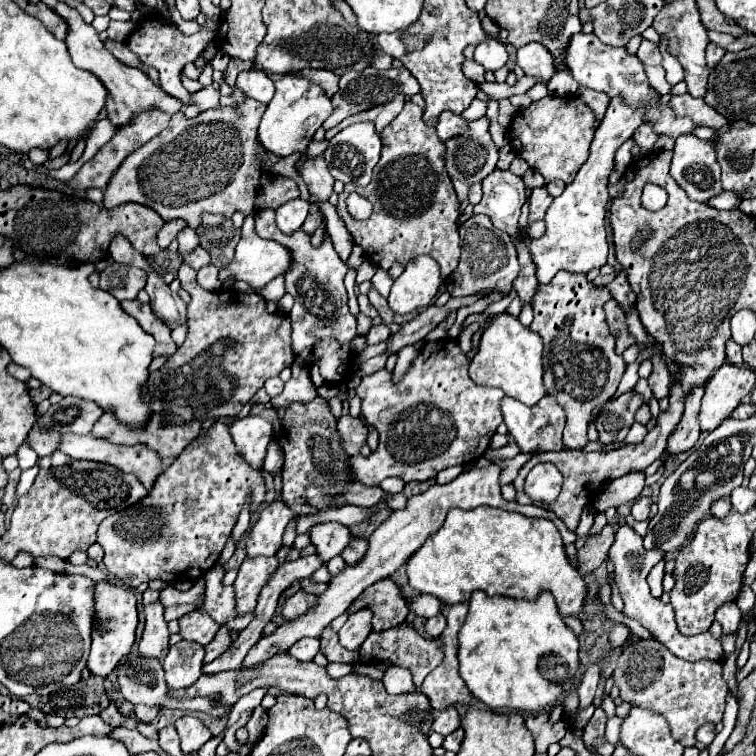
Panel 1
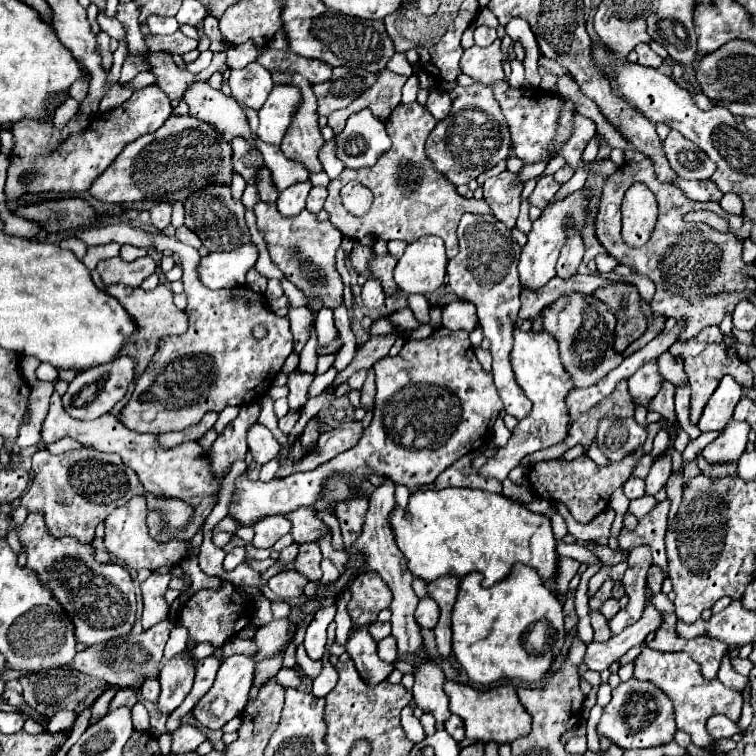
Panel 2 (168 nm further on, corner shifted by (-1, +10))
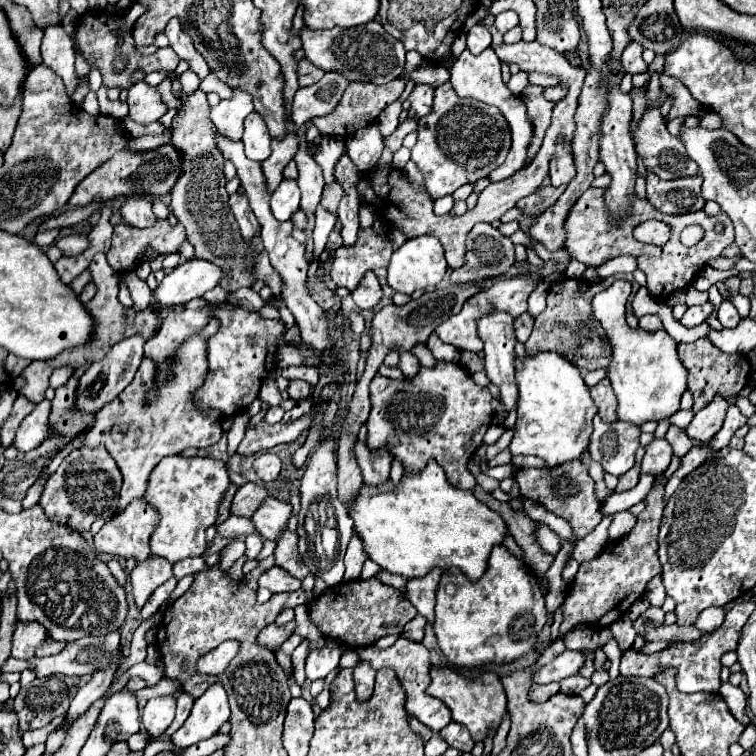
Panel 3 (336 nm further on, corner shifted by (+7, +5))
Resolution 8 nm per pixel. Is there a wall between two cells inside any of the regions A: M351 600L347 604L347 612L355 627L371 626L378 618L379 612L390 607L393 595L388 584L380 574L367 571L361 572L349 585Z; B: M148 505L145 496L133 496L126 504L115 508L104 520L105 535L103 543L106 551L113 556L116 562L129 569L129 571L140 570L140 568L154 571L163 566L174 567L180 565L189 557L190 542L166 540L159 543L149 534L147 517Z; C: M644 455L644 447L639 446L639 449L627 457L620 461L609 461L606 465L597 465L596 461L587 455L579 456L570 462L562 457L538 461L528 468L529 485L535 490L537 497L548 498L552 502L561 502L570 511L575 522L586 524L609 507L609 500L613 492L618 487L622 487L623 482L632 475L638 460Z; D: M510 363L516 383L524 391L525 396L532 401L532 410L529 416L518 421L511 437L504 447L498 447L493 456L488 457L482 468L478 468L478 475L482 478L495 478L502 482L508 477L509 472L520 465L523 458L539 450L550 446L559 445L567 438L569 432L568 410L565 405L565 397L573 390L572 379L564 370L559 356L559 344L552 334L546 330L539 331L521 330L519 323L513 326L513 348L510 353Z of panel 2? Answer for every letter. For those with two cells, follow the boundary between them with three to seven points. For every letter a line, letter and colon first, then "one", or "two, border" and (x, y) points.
A: one
B: one
C: one
D: one

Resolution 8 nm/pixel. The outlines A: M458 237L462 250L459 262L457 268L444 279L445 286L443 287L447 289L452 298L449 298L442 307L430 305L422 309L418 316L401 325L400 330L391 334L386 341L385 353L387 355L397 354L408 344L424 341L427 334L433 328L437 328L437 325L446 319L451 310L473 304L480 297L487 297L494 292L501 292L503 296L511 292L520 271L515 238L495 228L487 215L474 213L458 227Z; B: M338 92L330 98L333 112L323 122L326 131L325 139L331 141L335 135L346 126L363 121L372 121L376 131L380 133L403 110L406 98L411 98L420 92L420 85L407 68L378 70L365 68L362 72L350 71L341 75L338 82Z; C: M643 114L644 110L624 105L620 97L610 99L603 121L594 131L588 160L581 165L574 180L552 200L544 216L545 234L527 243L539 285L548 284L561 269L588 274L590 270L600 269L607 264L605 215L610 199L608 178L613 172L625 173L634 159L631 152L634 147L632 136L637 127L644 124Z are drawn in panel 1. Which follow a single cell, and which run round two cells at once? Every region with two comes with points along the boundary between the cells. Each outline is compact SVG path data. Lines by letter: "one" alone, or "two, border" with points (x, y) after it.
A: two, border (480, 296), (478, 294), (471, 294), (452, 298)
B: two, border (406, 96), (398, 92), (382, 103), (352, 113), (326, 131)
C: two, border (632, 137), (627, 139), (616, 150), (613, 156), (614, 171)

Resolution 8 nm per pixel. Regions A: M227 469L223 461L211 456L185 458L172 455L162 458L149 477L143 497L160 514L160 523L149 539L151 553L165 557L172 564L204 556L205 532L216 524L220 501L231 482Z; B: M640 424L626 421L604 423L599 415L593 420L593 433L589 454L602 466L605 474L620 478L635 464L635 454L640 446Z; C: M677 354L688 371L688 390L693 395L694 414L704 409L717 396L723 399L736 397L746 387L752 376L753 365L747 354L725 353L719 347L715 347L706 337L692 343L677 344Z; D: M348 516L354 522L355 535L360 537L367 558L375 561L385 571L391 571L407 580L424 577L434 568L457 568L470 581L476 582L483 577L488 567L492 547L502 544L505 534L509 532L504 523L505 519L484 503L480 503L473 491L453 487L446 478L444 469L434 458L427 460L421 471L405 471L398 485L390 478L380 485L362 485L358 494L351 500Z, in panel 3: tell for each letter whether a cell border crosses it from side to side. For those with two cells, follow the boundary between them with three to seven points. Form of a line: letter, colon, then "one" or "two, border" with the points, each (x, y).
A: one
B: one
C: one
D: one

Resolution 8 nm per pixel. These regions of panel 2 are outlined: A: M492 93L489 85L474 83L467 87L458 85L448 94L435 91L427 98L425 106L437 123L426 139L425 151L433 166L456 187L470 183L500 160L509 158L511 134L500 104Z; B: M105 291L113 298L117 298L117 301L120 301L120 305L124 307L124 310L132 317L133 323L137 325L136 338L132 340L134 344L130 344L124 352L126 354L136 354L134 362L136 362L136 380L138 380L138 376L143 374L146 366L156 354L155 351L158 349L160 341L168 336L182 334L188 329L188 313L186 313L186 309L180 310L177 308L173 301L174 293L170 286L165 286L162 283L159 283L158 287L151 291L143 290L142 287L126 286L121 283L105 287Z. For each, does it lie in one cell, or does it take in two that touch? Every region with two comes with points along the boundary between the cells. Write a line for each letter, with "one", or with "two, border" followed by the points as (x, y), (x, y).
A: two, border (449, 93), (451, 107), (448, 110), (447, 116), (437, 121)
B: one

